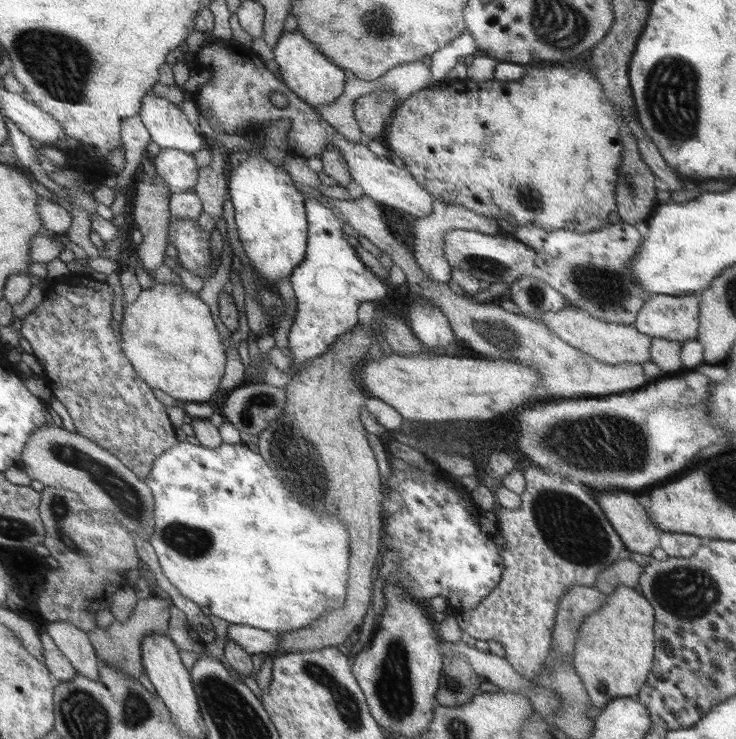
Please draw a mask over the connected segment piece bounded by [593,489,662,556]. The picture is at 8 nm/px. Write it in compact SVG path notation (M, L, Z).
M616 489L593 490L593 496L601 508L604 508L604 512L607 512L608 520L623 537L625 548L631 553L650 556L652 550L661 545L661 529L653 523L634 495Z

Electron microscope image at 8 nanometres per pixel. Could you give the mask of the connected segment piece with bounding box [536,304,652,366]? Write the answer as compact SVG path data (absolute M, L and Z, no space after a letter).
M566 304L563 310L558 312L542 311L536 318L557 333L562 341L580 351L587 352L595 360L603 361L608 365L620 364L648 364L651 363L651 341L652 338L647 333L640 333L632 325L608 322L590 316L584 309Z

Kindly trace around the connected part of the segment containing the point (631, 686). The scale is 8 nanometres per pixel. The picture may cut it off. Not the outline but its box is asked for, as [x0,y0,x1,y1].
[574,585,655,709]

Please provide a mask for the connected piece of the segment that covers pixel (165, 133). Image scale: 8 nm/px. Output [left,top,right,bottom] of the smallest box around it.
[139,92,204,154]

